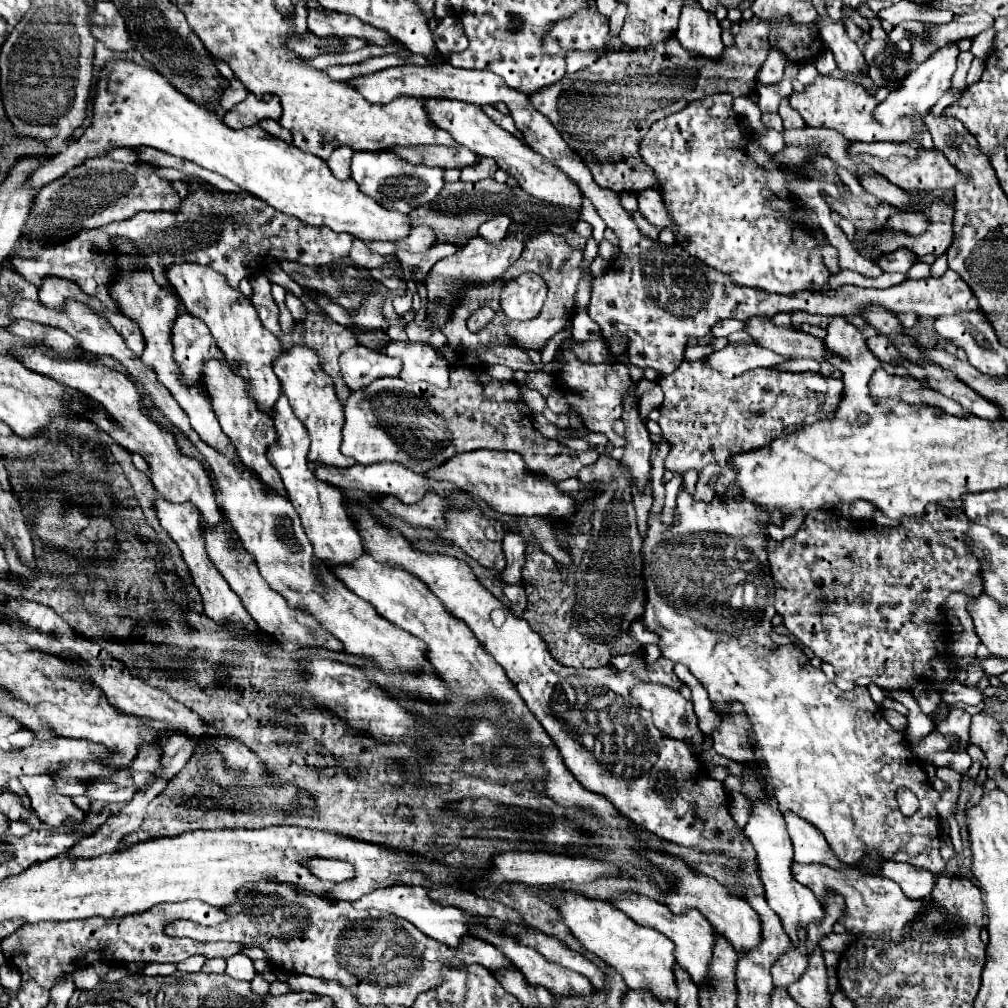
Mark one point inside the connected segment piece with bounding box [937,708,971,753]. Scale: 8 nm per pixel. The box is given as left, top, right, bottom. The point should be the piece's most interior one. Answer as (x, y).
(958, 722)

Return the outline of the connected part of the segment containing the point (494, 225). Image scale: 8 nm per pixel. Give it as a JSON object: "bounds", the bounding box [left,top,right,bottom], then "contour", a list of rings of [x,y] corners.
{"bounds":[479,214,511,242],"contour":[[[497,214],[479,228],[479,234],[489,242],[499,242],[509,232],[509,226],[511,226],[511,218],[505,214]]]}

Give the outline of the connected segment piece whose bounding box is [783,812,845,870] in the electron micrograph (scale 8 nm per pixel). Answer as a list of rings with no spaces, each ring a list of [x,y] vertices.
[[[785,812],[783,816],[795,848],[795,860],[799,864],[825,864],[829,868],[839,868],[839,870],[845,868],[831,852],[829,844],[823,840],[823,834],[815,826],[807,824],[803,818],[795,816],[793,812]]]

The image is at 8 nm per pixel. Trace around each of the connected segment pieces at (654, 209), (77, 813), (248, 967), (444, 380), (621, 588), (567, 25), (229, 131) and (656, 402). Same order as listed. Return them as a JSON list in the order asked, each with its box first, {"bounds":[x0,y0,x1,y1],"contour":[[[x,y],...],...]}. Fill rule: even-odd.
[{"bounds":[637,188,667,228],"contour":[[[647,188],[637,194],[641,214],[657,228],[667,226],[667,208],[663,208],[663,196],[659,196],[657,188]]]},{"bounds":[19,776,85,828],"contour":[[[21,776],[19,780],[25,786],[25,790],[31,798],[31,806],[43,824],[47,824],[51,828],[59,828],[67,818],[75,818],[77,822],[83,822],[85,812],[79,810],[71,802],[71,798],[53,794],[51,778],[47,778],[47,776]]]},{"bounds":[227,954,255,982],"contour":[[[235,954],[231,958],[227,958],[227,974],[235,980],[247,980],[251,982],[255,978],[255,968],[253,968],[253,962],[243,956],[243,954]]]},{"bounds":[387,342,449,388],"contour":[[[391,342],[387,356],[403,362],[401,378],[407,382],[429,382],[439,388],[449,384],[449,362],[439,356],[431,346],[417,342]]]},{"bounds":[521,456,645,668],"contour":[[[601,456],[593,466],[583,468],[583,472],[577,474],[577,480],[581,488],[597,484],[599,494],[581,504],[577,518],[573,518],[569,526],[573,530],[571,538],[561,538],[557,534],[557,540],[573,558],[573,564],[569,566],[569,576],[563,580],[561,566],[549,554],[545,554],[541,546],[535,544],[535,540],[529,540],[527,562],[523,566],[523,586],[529,590],[527,590],[527,608],[523,610],[521,618],[527,620],[529,626],[545,640],[551,656],[555,656],[559,664],[573,668],[599,668],[607,666],[609,658],[617,654],[633,654],[641,648],[641,644],[629,636],[629,628],[635,620],[643,618],[645,604],[645,580],[641,556],[643,542],[637,534],[635,506],[631,500],[631,480],[625,474],[621,474],[617,460]]]},{"bounds":[543,8,623,56],"contour":[[[583,8],[567,20],[561,20],[543,36],[543,54],[555,56],[565,50],[597,50],[597,52],[623,50],[617,36],[609,36],[609,18],[599,14],[597,8]]]},{"bounds":[27,60,411,242],"contour":[[[119,60],[105,66],[101,82],[95,88],[93,112],[93,124],[83,136],[31,172],[27,188],[43,188],[89,158],[103,156],[109,148],[151,146],[213,170],[249,194],[265,200],[275,210],[301,218],[301,222],[311,226],[327,226],[333,232],[347,232],[361,240],[391,242],[399,242],[411,232],[407,214],[391,212],[369,196],[363,196],[355,180],[335,180],[327,162],[319,156],[285,144],[257,124],[241,130],[225,126],[215,112],[175,90],[159,72],[135,62]]]},{"bounds":[639,384,663,420],"contour":[[[657,384],[653,390],[647,390],[641,400],[639,400],[639,412],[643,416],[643,420],[647,420],[647,414],[653,410],[653,408],[659,408],[663,402],[663,390],[661,386]]]}]

